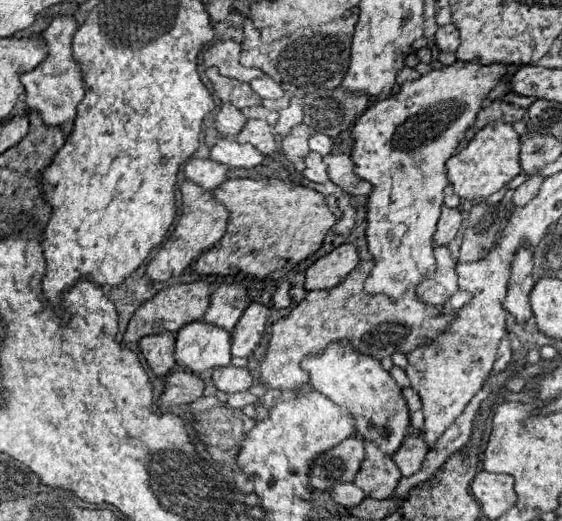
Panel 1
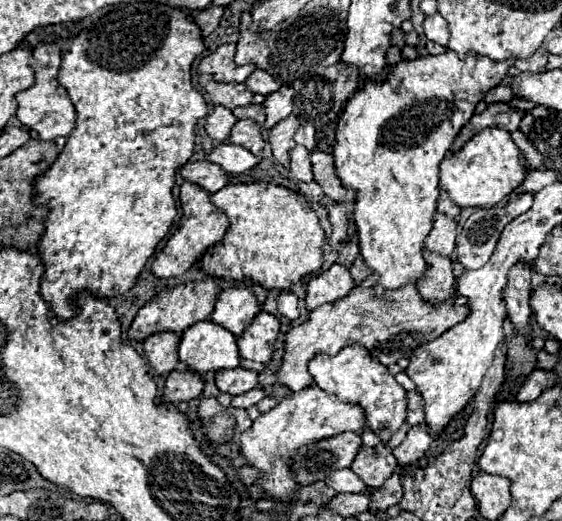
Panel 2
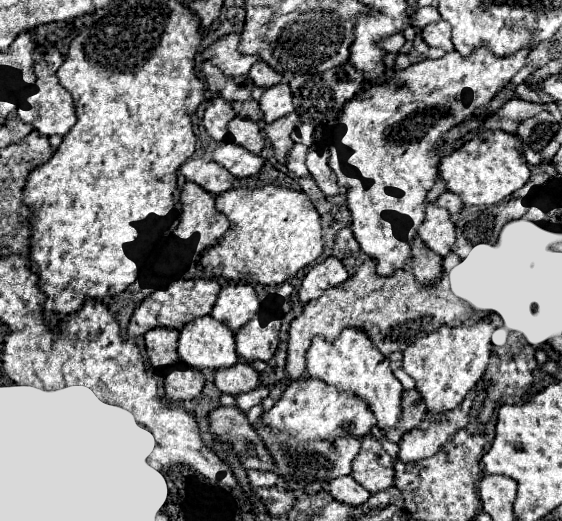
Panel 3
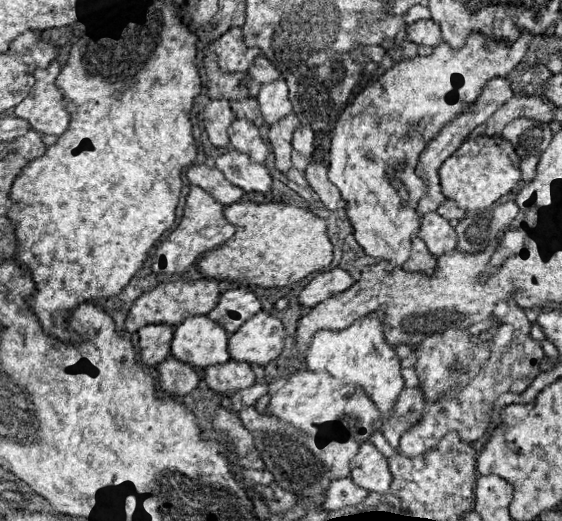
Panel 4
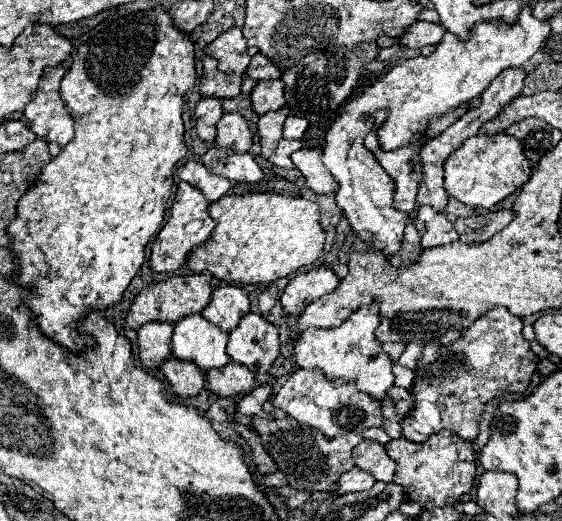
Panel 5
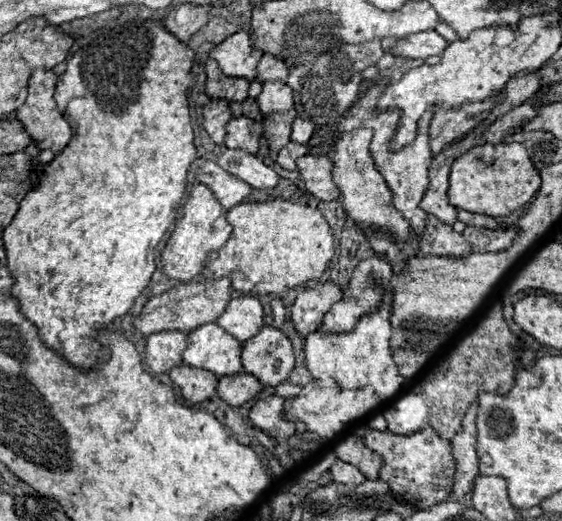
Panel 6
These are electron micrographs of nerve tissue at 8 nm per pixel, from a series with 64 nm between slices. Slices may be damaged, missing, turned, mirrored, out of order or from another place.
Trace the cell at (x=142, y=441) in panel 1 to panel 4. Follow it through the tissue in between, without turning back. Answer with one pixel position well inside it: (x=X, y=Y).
(x=85, y=426)

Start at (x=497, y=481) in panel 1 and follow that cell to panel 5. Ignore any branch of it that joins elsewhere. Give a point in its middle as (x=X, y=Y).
(x=498, y=491)

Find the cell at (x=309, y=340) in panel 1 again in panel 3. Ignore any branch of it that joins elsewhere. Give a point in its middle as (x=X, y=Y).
(x=394, y=310)

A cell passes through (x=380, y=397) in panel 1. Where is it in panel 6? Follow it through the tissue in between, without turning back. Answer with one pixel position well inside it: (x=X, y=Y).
(x=356, y=360)

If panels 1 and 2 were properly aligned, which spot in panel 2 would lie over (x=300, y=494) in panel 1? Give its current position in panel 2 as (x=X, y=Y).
(x=295, y=484)

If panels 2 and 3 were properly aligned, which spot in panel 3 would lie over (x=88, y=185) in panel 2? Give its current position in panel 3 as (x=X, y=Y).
(x=87, y=181)

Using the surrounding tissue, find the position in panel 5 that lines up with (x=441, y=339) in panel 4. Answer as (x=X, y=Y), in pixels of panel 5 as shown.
(x=433, y=341)

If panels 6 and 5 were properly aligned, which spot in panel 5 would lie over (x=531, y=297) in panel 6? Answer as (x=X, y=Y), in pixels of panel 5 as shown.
(x=550, y=317)

